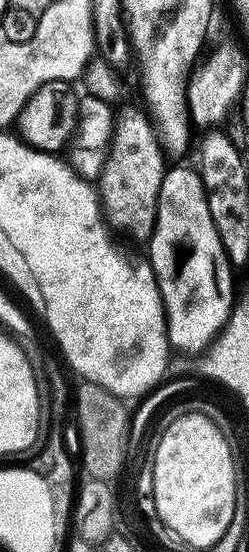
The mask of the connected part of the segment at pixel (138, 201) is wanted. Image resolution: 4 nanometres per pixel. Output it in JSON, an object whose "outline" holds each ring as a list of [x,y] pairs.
{"outline":[[[124,105],[115,110],[112,145],[98,178],[98,196],[105,222],[113,230],[121,229],[134,240],[144,243],[156,230],[158,191],[162,191],[166,154],[160,147],[151,116],[137,105]]]}

